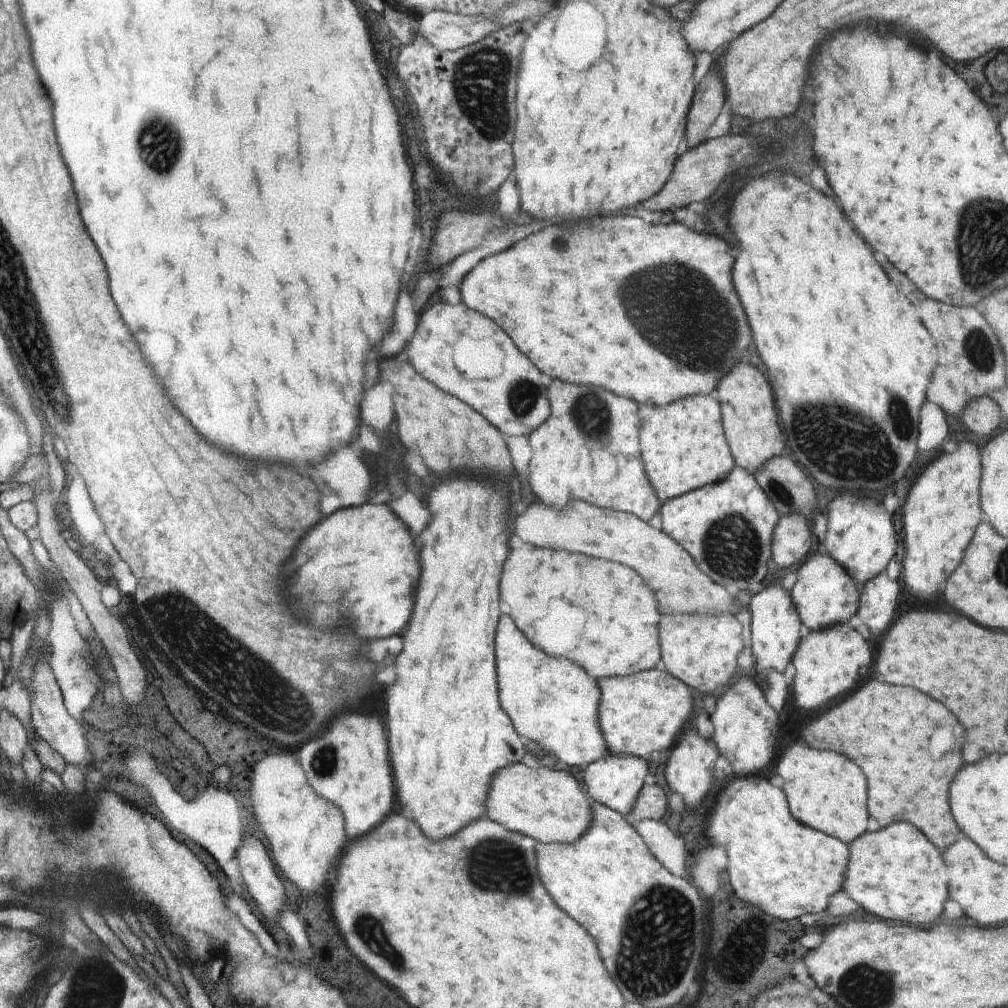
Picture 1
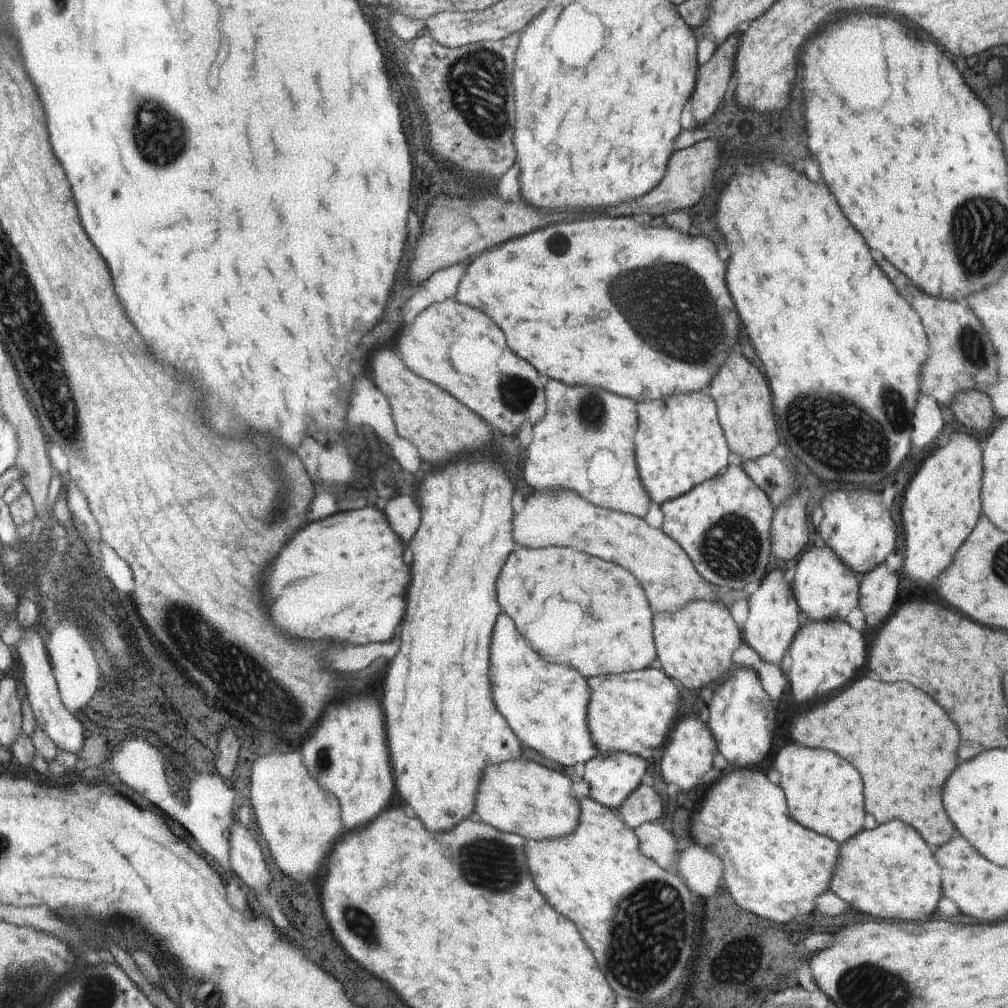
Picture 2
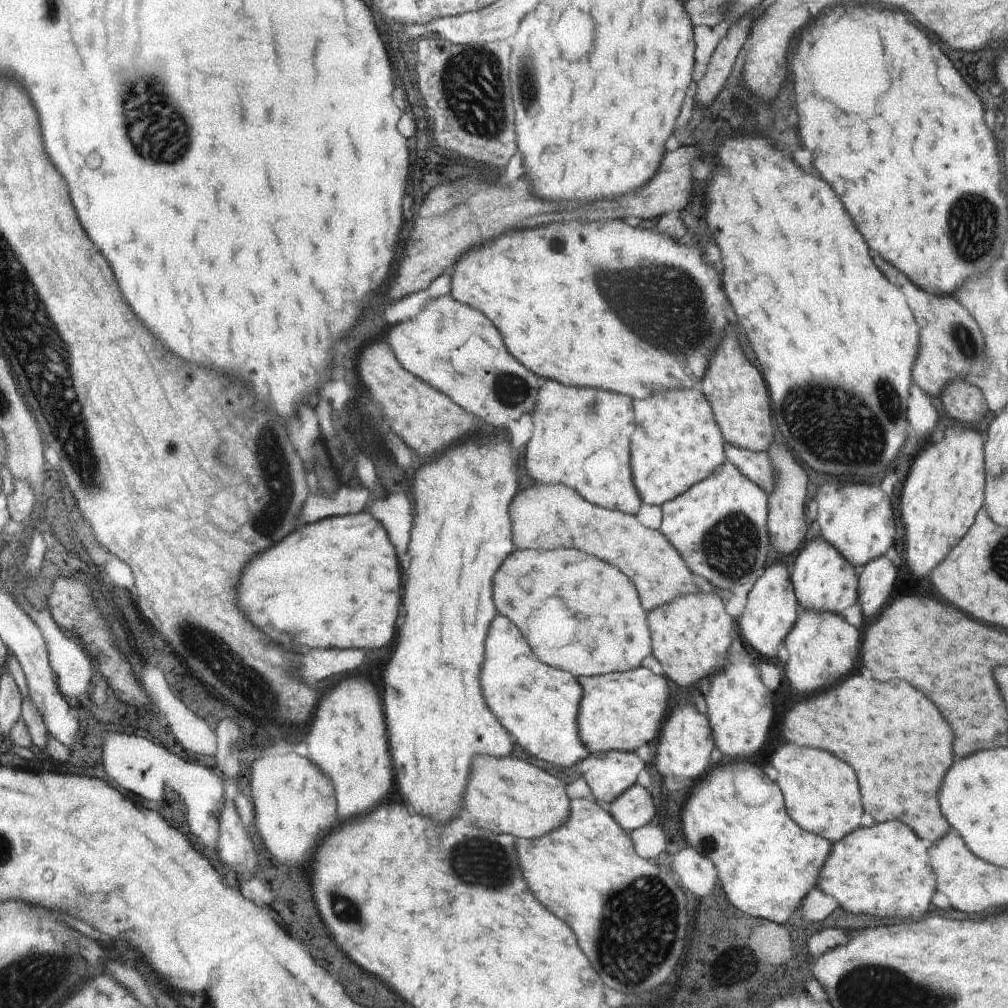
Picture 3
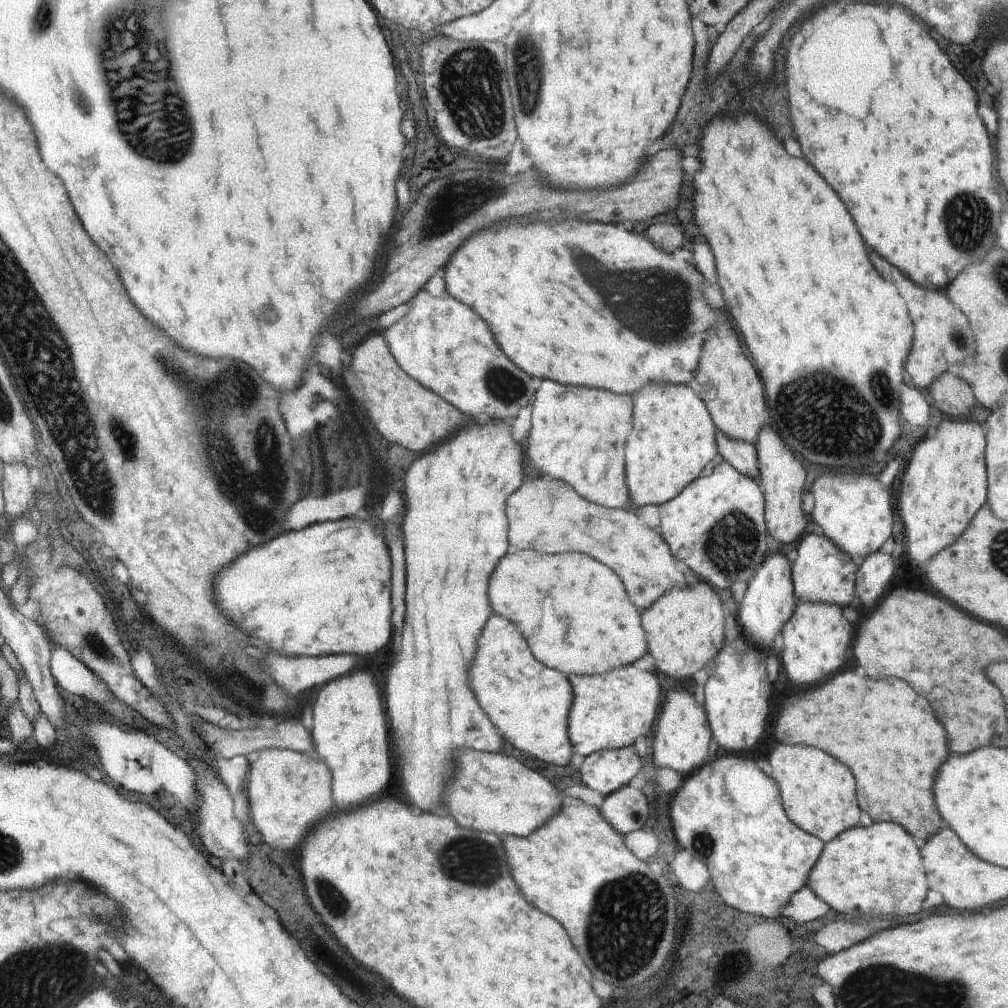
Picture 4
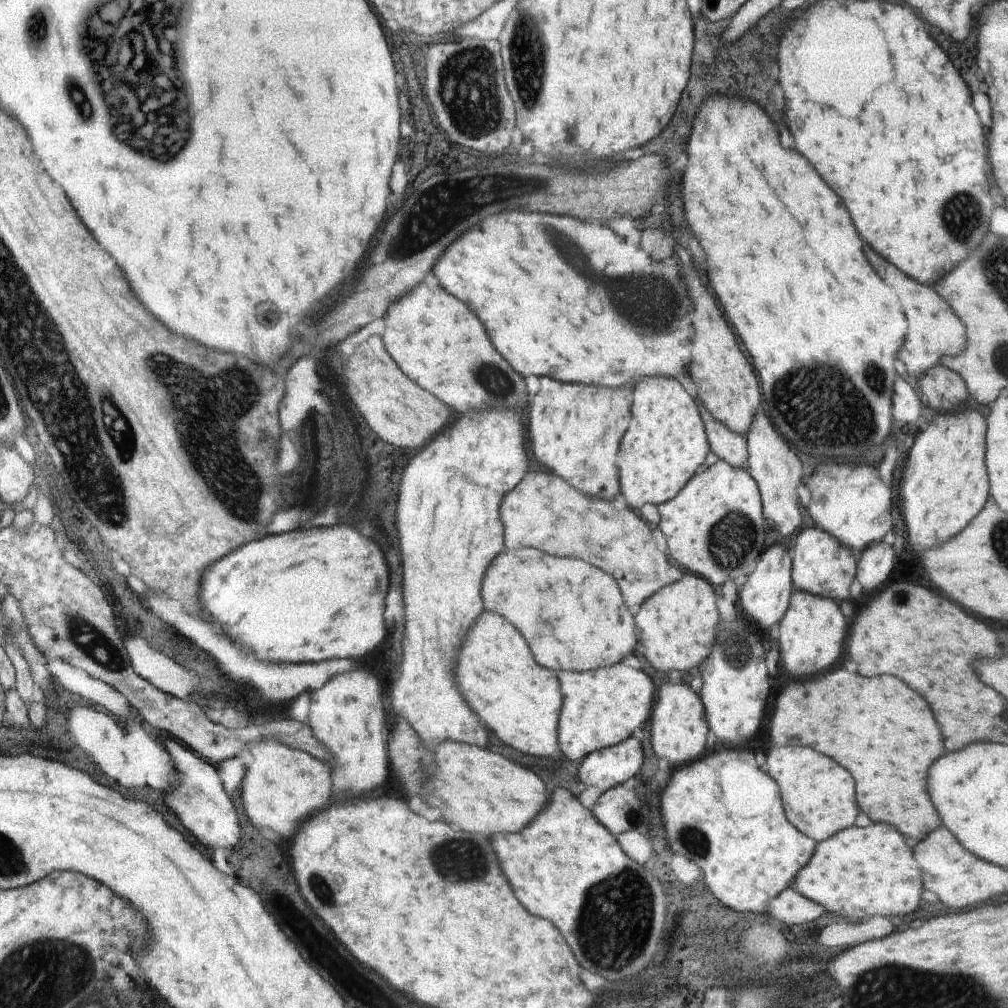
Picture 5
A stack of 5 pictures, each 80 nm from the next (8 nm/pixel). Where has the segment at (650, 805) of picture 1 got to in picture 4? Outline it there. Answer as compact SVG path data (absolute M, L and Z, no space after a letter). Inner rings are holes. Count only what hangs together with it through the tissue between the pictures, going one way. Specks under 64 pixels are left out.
M623 786L616 793L603 797L597 805L603 817L621 835L642 829L648 820L649 806L642 791L630 786Z

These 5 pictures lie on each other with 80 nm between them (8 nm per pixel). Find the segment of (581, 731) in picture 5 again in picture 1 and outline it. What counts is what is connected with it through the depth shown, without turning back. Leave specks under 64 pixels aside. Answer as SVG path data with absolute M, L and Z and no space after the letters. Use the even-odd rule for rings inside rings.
M650 669L642 673L624 675L621 677L606 677L597 679L600 694L604 698L600 700L600 730L604 730L604 740L610 754L632 754L642 758L650 752L661 753L668 750L678 734L684 728L684 722L690 716L692 710L692 694L688 690L687 683L682 684L680 679L671 675L668 671Z

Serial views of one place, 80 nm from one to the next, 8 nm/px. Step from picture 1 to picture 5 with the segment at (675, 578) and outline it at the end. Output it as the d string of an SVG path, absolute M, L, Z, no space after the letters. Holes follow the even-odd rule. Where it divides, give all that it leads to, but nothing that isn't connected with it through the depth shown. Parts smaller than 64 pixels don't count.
M532 471L519 484L504 498L499 510L503 526L508 526L508 530L503 530L504 549L532 546L555 557L572 556L592 562L592 566L612 574L616 582L620 582L628 606L640 606L658 588L674 582L666 554L660 552L660 548L656 550L648 524L642 522L632 508L622 506L614 510L608 501L585 495L554 473Z

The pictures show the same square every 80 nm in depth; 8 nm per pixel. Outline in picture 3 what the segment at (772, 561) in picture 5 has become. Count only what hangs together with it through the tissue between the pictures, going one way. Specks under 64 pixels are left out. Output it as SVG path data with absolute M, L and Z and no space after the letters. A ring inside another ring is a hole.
M782 562L764 569L762 576L747 594L744 611L737 619L739 634L745 644L750 645L763 659L777 660L778 646L786 640L798 620L798 601L794 596L795 585Z

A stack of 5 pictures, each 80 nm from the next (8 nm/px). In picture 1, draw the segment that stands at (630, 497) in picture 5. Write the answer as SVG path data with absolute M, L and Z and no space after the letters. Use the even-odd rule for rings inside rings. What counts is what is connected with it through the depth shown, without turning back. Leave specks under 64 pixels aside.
M714 394L686 397L680 402L670 402L668 406L655 404L638 404L640 430L644 420L644 434L640 434L640 442L644 442L643 465L648 466L648 478L652 478L655 493L660 494L660 503L670 501L680 495L690 493L707 484L724 480L724 477L735 468L734 455L727 442L726 431L723 429L722 404Z

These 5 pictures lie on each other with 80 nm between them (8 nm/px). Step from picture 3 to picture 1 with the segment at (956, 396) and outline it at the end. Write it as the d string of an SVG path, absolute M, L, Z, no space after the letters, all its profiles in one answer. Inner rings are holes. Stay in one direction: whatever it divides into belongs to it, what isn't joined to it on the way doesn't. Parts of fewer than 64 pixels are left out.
M978 395L961 410L959 414L965 428L974 434L988 436L1004 420L1001 410L992 395Z

